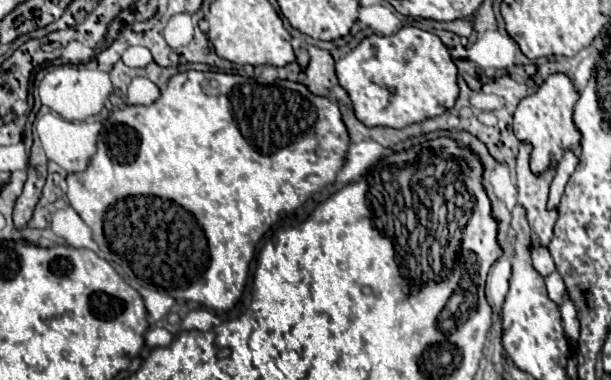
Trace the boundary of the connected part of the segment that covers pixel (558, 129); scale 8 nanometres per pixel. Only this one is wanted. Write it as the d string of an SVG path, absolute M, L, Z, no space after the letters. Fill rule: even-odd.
M552 74L544 80L544 84L528 98L524 98L514 112L514 134L520 142L528 142L532 146L530 152L530 168L532 174L546 172L548 168L556 168L562 160L564 150L576 150L580 144L580 134L572 122L572 110L578 100L578 92L574 90L572 80L566 74Z

